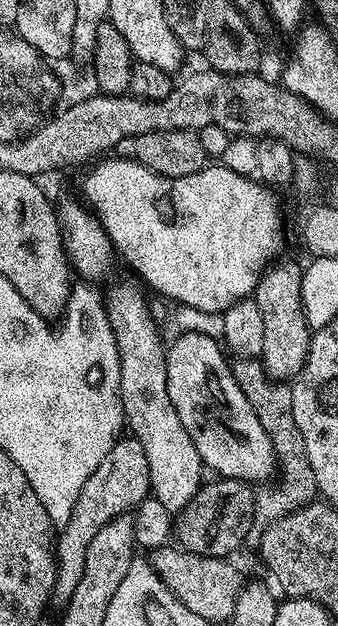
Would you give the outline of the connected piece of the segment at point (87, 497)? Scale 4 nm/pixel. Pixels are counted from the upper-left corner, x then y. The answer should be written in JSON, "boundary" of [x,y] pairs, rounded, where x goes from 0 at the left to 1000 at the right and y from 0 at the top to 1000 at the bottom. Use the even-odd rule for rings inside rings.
{"boundary":[[[393,698],[343,701],[334,717],[299,730],[299,743],[275,749],[263,768],[240,781],[240,794],[228,794],[228,807],[216,810],[216,826],[172,850],[157,867],[163,883],[163,933],[151,942],[148,962],[183,973],[228,942],[240,930],[240,915],[251,915],[251,883],[263,879],[263,864],[287,858],[287,850],[322,832],[352,823],[373,823],[420,797],[447,791],[441,768],[441,735],[429,730],[429,717]]]}

